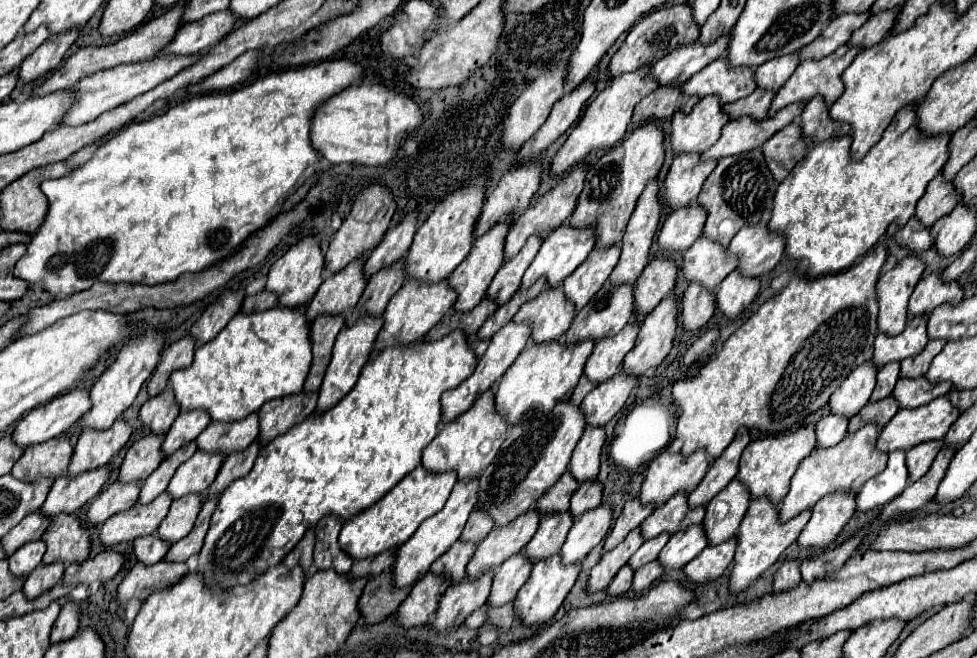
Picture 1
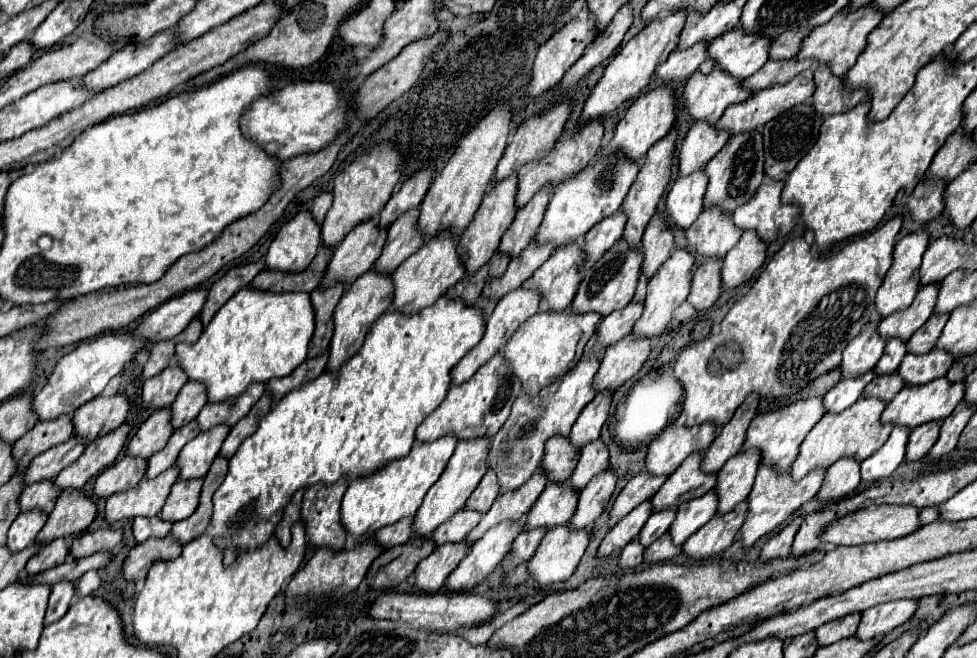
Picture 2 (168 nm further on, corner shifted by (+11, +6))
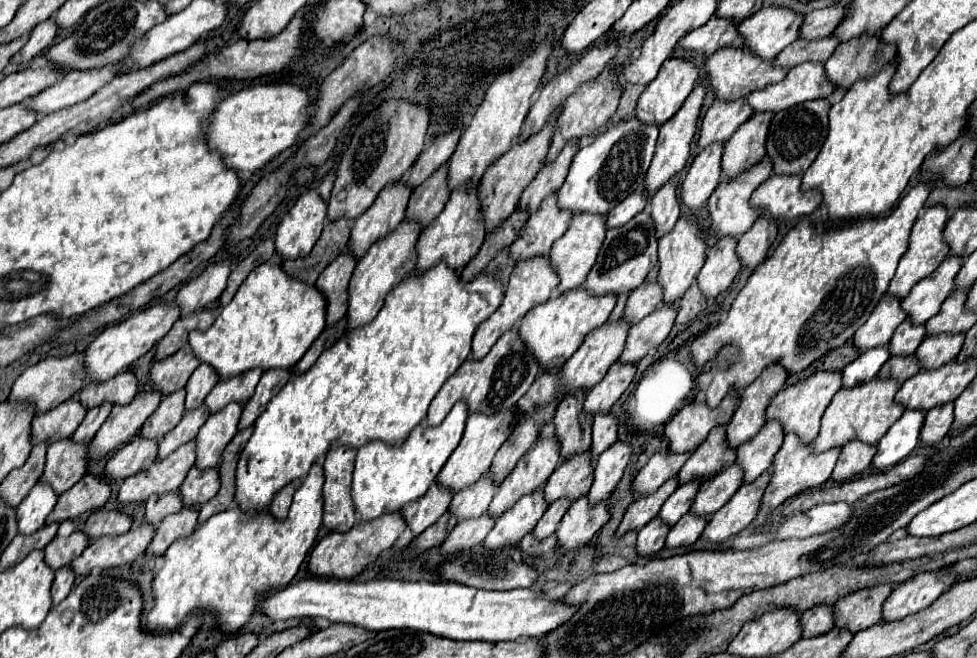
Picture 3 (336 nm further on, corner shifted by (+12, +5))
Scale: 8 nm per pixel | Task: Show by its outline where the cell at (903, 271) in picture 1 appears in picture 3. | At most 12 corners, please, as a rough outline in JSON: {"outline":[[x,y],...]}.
{"outline":[[945,205],[913,225],[889,293],[905,297],[949,255]]}

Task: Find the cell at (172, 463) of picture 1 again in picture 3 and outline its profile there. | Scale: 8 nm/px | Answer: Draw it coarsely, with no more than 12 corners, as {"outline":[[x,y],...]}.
{"outline":[[205,405],[185,415],[159,443],[159,457],[167,457],[195,439],[207,421]]}

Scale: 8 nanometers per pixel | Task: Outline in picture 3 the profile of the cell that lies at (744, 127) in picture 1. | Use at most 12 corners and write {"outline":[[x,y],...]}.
{"outline":[[801,63],[751,93],[755,113],[829,97],[823,63]]}

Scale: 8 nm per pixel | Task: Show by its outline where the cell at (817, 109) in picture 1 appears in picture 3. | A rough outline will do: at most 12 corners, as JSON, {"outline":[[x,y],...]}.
{"outline":[[881,37],[839,43],[827,77],[849,89],[889,63],[895,45]]}

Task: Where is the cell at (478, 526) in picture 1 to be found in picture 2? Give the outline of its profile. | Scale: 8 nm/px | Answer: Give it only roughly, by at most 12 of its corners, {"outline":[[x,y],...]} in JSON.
{"outline":[[494,470],[484,480],[466,502],[466,510],[486,514],[498,496]]}

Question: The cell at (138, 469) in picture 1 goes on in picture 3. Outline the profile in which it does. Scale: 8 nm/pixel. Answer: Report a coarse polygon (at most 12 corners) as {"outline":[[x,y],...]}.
{"outline":[[185,389],[165,395],[141,435],[163,439],[185,413]]}

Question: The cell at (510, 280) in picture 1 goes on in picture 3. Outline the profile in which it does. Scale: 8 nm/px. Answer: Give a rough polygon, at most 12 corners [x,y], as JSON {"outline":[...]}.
{"outline":[[579,141],[565,145],[543,165],[521,195],[533,213],[551,191],[561,189]]}

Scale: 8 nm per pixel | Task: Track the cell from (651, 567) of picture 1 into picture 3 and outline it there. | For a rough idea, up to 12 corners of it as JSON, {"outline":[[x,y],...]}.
{"outline":[[691,511],[667,535],[667,547],[687,547],[701,537],[709,517]]}

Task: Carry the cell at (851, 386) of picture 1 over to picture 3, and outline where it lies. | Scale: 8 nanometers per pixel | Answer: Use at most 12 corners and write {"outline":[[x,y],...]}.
{"outline":[[885,293],[853,337],[859,351],[887,345],[905,319],[901,299]]}

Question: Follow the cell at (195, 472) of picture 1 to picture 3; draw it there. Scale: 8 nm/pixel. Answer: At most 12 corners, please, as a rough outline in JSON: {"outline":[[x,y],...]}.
{"outline":[[243,405],[211,415],[197,435],[199,469],[217,467]]}

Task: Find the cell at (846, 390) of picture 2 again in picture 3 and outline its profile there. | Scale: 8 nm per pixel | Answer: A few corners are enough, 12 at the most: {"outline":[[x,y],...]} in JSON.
{"outline":[[889,345],[867,349],[843,369],[843,387],[873,379]]}

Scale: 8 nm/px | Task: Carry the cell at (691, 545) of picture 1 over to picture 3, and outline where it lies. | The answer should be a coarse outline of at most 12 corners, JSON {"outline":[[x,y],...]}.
{"outline":[[737,463],[701,483],[691,511],[719,511],[743,483]]}

